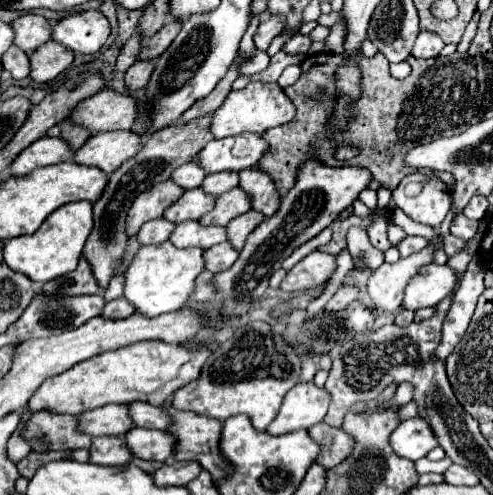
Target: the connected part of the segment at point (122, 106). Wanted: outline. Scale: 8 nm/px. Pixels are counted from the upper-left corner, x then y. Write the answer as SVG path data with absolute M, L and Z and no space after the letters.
M102 90L80 102L70 118L84 124L94 134L108 130L130 130L138 120L138 98L128 92L120 94L114 90Z

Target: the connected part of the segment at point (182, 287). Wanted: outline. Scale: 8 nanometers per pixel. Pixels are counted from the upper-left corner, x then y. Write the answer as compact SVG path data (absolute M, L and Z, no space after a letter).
M164 242L158 246L142 246L128 270L124 272L124 298L146 316L176 312L190 300L196 288L196 278L204 270L204 248L176 248L172 242Z

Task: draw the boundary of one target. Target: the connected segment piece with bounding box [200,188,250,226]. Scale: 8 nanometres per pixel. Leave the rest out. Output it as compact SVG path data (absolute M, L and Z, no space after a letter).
M234 188L234 190L228 190L228 192L220 194L216 198L214 210L204 214L200 218L200 222L206 224L206 226L210 226L210 224L226 226L232 218L236 218L236 216L240 216L242 212L248 212L248 210L250 210L248 194L242 188Z

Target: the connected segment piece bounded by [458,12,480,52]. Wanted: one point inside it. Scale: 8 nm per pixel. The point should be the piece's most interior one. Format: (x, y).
(470, 32)

